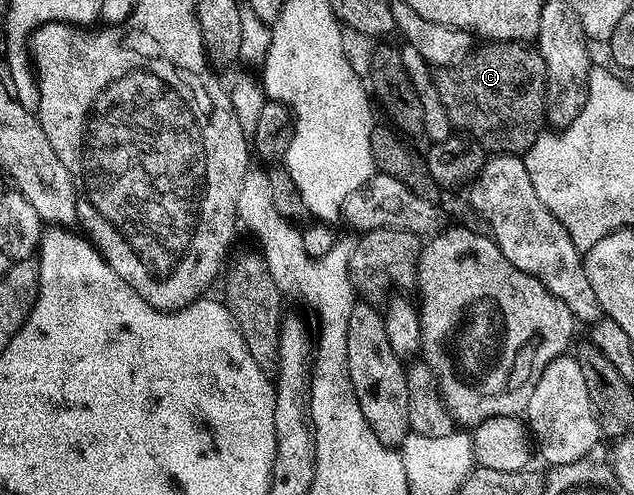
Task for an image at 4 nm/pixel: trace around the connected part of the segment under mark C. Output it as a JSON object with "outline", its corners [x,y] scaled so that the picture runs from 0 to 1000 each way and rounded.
{"outline":[[[767,85],[722,129],[683,147],[711,253],[773,311],[826,311],[856,273],[861,244],[860,129],[847,95],[823,85]]]}

